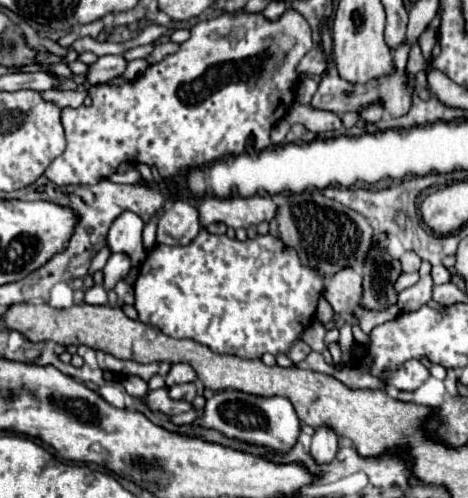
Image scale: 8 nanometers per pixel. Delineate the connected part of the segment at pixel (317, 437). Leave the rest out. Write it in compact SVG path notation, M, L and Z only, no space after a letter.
M328 427L316 429L310 447L310 455L314 457L314 461L320 465L330 463L336 457L336 451L338 451L338 437L334 435L334 431L330 431Z

